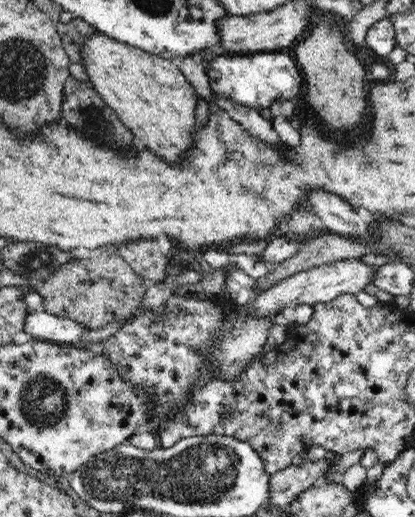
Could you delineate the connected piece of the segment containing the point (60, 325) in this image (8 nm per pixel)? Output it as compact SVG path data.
M32 312L27 316L27 331L34 340L50 341L58 344L82 345L80 336L87 329L70 318L61 318L54 314Z

